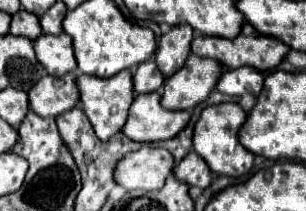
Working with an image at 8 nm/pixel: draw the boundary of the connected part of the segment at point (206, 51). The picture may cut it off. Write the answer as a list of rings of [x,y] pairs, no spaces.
[[[244,23],[242,31],[240,31],[240,35],[236,39],[224,39],[224,37],[214,37],[214,35],[198,35],[192,41],[192,53],[194,55],[218,59],[222,65],[226,65],[230,69],[236,69],[236,67],[242,67],[242,65],[250,65],[250,67],[256,67],[258,71],[266,71],[266,69],[278,67],[284,61],[288,51],[290,49],[286,47],[286,43],[282,43],[276,37],[262,35],[250,23]]]

